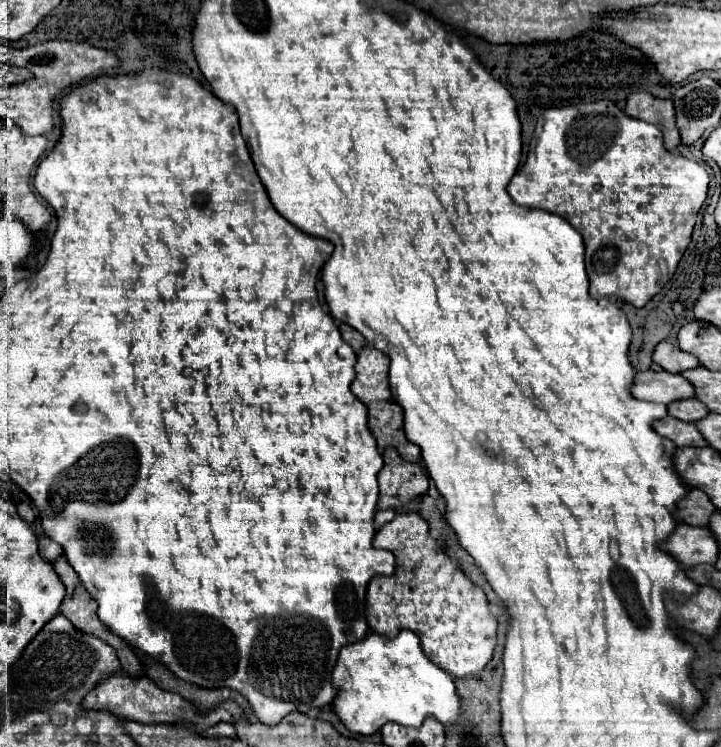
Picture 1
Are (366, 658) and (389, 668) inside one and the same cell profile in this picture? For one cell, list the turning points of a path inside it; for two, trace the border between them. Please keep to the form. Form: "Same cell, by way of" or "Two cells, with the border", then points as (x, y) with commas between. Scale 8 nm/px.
Same cell, by way of (377, 651)

